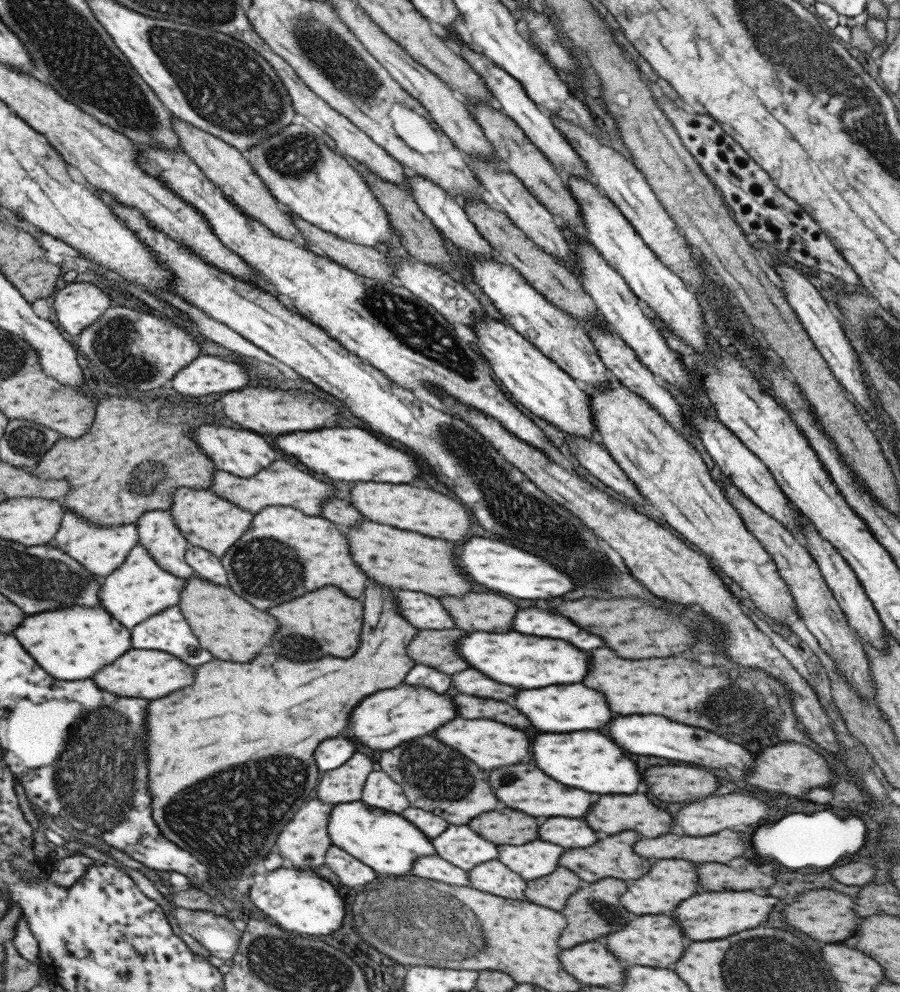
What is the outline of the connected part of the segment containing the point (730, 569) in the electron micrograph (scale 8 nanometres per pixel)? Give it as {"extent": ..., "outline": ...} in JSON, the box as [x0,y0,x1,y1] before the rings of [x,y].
{"extent":[585,377,798,629],"outline":[[[611,377],[606,387],[585,391],[589,393],[592,424],[599,436],[599,442],[624,475],[635,485],[642,498],[647,500],[647,504],[653,506],[657,512],[661,512],[665,522],[681,534],[687,542],[695,544],[703,554],[716,560],[722,577],[731,579],[742,591],[745,591],[750,601],[767,618],[789,629],[789,626],[798,618],[798,612],[790,607],[793,600],[789,589],[779,576],[771,557],[763,550],[761,543],[745,528],[738,512],[729,504],[722,490],[711,479],[699,453],[646,400],[625,388],[615,378]]]}

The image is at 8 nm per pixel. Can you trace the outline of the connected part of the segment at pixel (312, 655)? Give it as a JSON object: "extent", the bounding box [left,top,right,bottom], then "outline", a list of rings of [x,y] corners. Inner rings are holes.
{"extent":[263,588,361,660],"outline":[[[319,588],[291,602],[269,608],[267,612],[279,620],[279,630],[271,646],[263,652],[287,656],[289,660],[317,660],[325,654],[348,658],[357,651],[361,632],[361,602],[345,596],[339,588]]]}

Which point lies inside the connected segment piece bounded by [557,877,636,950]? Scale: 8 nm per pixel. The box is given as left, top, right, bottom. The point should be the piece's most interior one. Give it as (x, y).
(597, 912)

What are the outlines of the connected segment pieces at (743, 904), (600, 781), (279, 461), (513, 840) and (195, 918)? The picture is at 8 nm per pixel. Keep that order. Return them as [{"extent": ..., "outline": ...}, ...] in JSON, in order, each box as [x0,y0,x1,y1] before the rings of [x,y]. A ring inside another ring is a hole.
[{"extent":[673,892,779,940],"outline":[[[705,892],[695,894],[687,900],[683,900],[673,916],[683,928],[683,934],[689,940],[717,940],[731,934],[737,934],[741,930],[755,928],[757,924],[765,922],[769,912],[779,904],[779,898],[771,896],[759,896],[753,892]]]},{"extent":[533,732,641,794],"outline":[[[569,732],[569,734],[537,734],[533,740],[533,762],[543,774],[569,788],[579,788],[595,794],[633,794],[641,782],[637,764],[599,732]]]},{"extent":[207,458,337,516],"outline":[[[277,458],[275,462],[249,478],[239,478],[228,472],[216,470],[207,489],[253,514],[265,507],[280,506],[296,508],[307,516],[320,516],[322,504],[334,496],[337,490],[331,484],[323,483],[315,476],[299,470],[297,464],[298,462],[287,458]]]},{"extent":[467,808,537,845],"outline":[[[501,808],[487,812],[483,816],[475,816],[475,820],[468,822],[467,826],[473,832],[479,832],[483,840],[491,841],[496,845],[525,844],[537,838],[537,820],[525,816],[523,812]]]},{"extent":[174,907,242,961],"outline":[[[179,907],[174,911],[180,930],[199,942],[211,955],[224,961],[236,953],[242,932],[235,929],[225,916]]]}]

